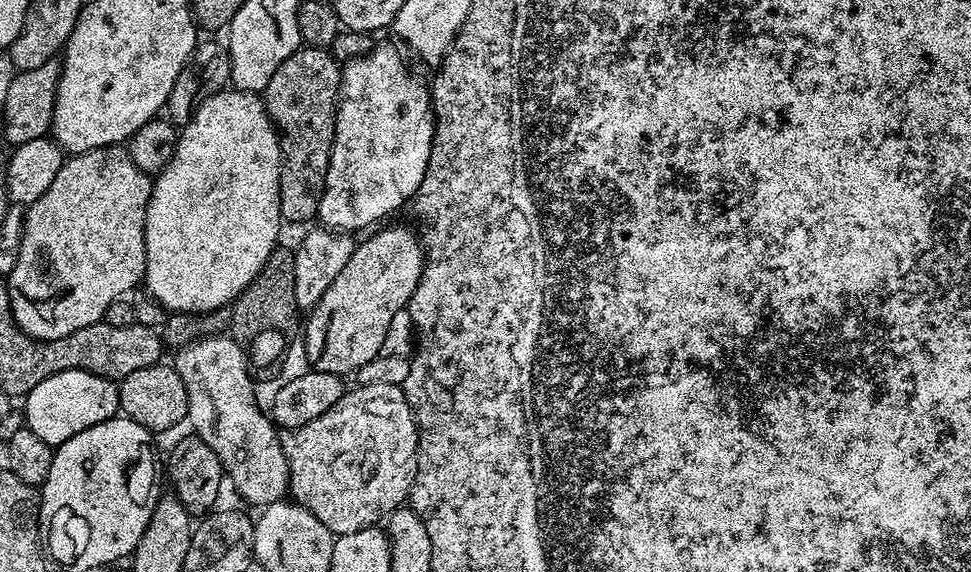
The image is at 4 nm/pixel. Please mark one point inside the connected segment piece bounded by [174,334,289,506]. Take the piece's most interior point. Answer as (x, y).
(222, 407)

